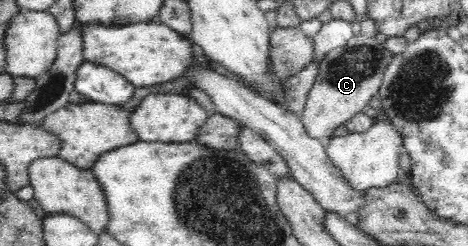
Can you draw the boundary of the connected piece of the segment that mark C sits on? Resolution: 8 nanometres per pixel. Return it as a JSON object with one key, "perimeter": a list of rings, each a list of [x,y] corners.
{"perimeter":[[[356,33],[346,45],[326,51],[326,55],[318,61],[318,71],[314,77],[314,83],[308,92],[308,97],[300,115],[300,120],[304,124],[306,134],[310,139],[319,143],[327,143],[334,138],[334,131],[349,122],[357,113],[360,113],[368,101],[378,93],[386,67],[392,59],[392,54],[388,52],[384,44],[380,44],[375,37],[362,36]]]}

